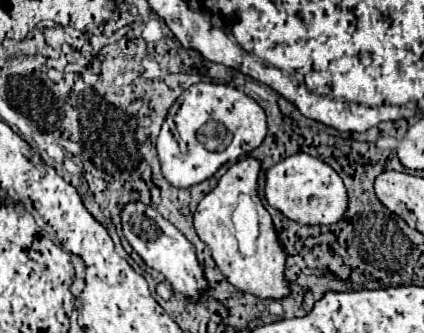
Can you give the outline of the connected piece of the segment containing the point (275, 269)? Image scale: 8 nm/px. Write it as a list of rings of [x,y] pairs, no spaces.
[[[245,158],[237,164],[233,164],[225,176],[219,180],[219,184],[199,202],[193,222],[197,236],[209,246],[215,264],[219,270],[225,274],[225,278],[241,292],[255,294],[259,298],[285,298],[289,294],[287,282],[283,278],[283,266],[285,266],[285,252],[277,240],[273,220],[269,212],[263,208],[261,202],[255,200],[257,204],[257,214],[259,214],[259,238],[257,238],[257,250],[253,256],[245,256],[239,252],[235,232],[233,232],[233,222],[231,222],[231,212],[237,206],[237,196],[239,194],[251,194],[257,198],[257,176],[259,176],[259,162],[253,158]]]

